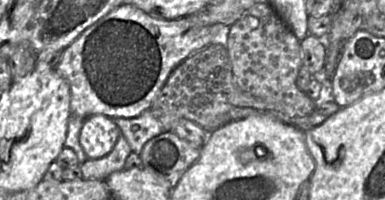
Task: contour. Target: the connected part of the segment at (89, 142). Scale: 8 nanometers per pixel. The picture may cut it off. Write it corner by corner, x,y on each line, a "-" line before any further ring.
96,114
83,121
79,143
88,158
99,159
112,150
119,135
120,129
112,118

